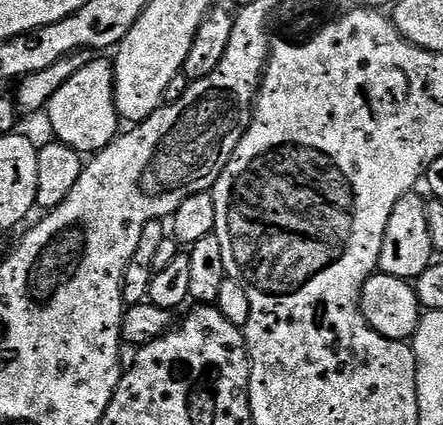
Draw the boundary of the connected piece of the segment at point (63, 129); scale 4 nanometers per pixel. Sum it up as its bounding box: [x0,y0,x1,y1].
[45,59,121,155]

